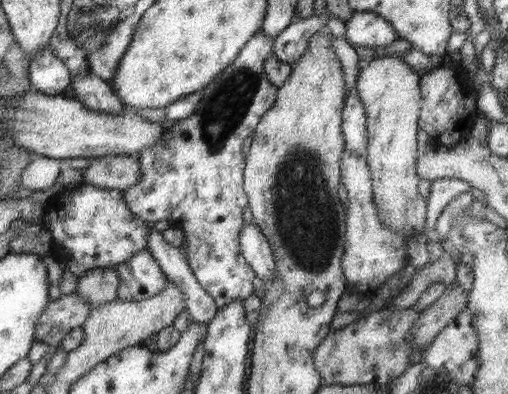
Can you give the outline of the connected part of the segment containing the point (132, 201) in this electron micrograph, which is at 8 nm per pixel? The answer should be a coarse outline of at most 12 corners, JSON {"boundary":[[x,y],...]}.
{"boundary":[[256,33],[124,190],[185,234],[218,310],[254,292],[240,252],[244,138],[274,106]]}

